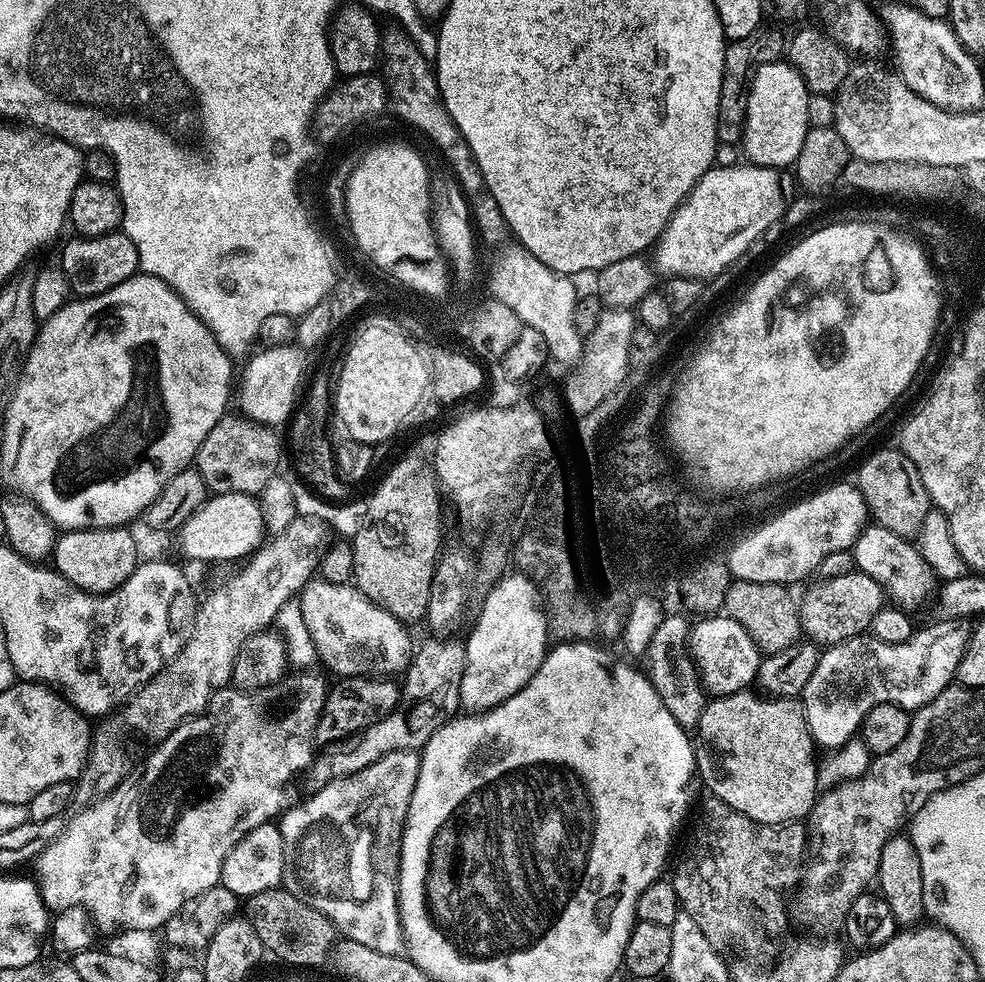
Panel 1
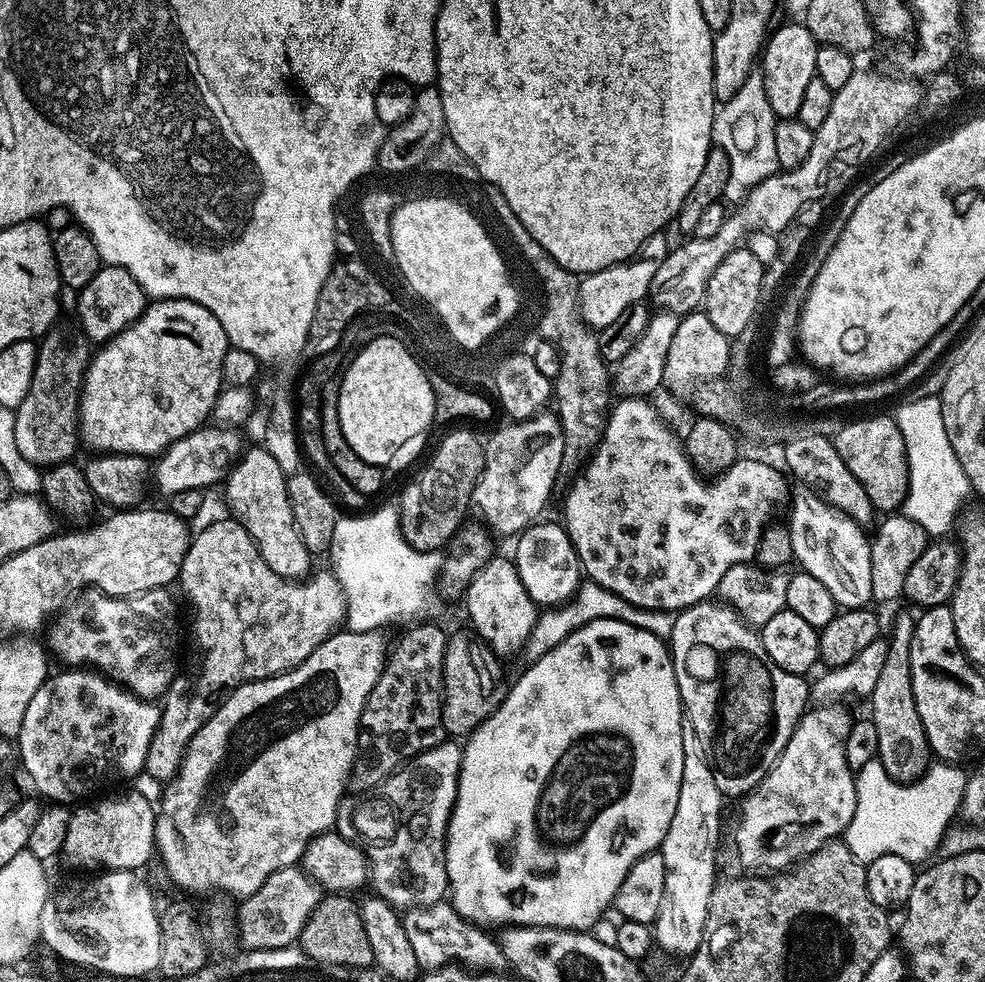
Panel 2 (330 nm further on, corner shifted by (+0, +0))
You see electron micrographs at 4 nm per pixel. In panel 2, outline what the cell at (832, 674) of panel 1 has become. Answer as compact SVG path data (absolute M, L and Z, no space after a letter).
M839 703L809 707L800 717L778 762L739 801L740 813L732 828L732 852L744 867L741 869L752 874L783 872L815 854L828 841L843 837L854 818L856 805L856 777L846 762L846 734L850 734L853 719L853 713L848 713Z

